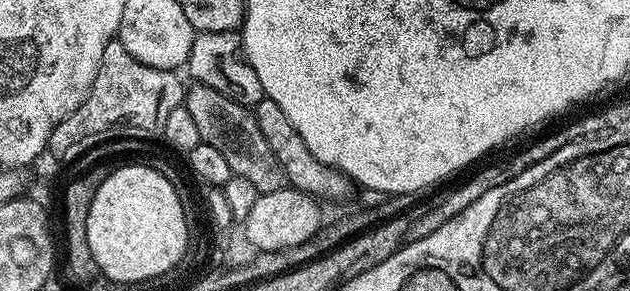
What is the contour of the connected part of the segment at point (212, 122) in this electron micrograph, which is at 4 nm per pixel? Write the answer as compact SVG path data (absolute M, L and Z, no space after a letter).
M197 83L191 86L191 89L189 86L184 93L185 107L195 120L203 142L216 147L216 151L224 155L231 174L248 179L248 183L252 183L252 187L256 187L259 194L287 188L284 171L279 169L278 161L272 155L272 147L268 147L268 139L264 139L264 133L260 131L253 112L212 87Z

